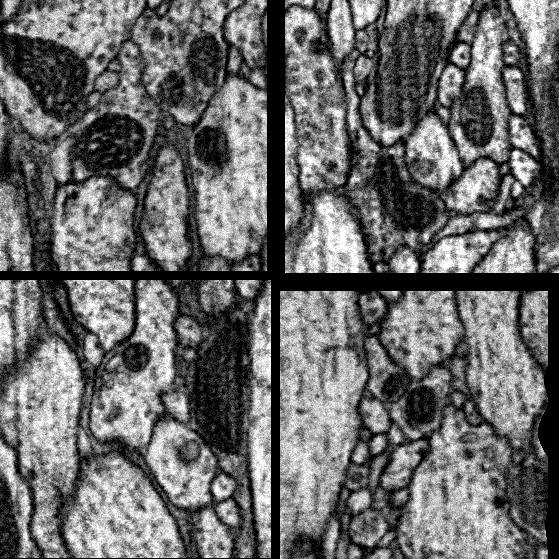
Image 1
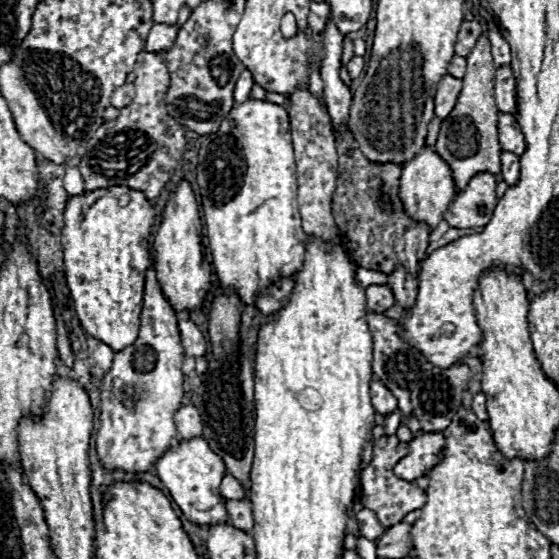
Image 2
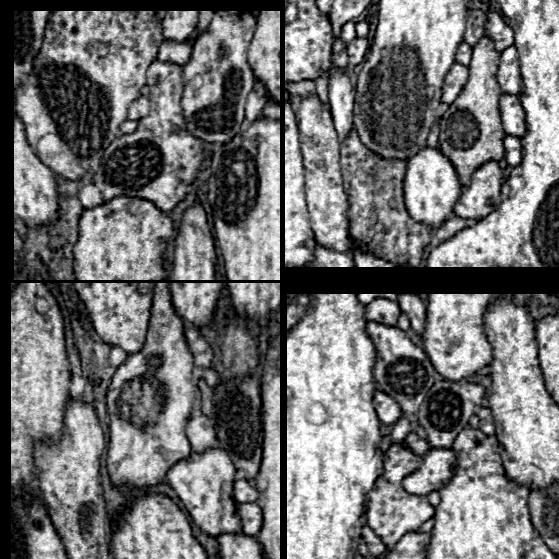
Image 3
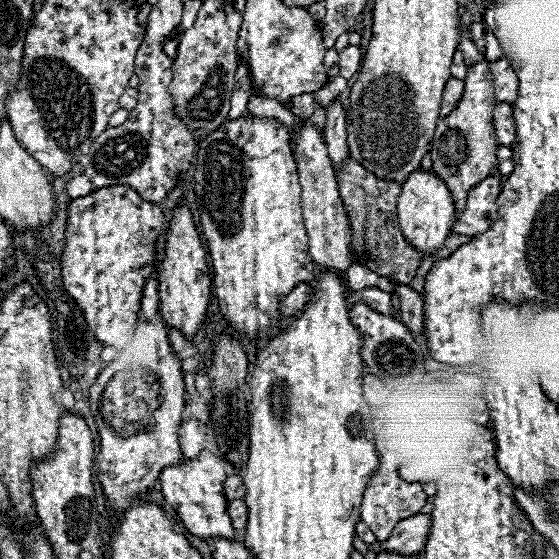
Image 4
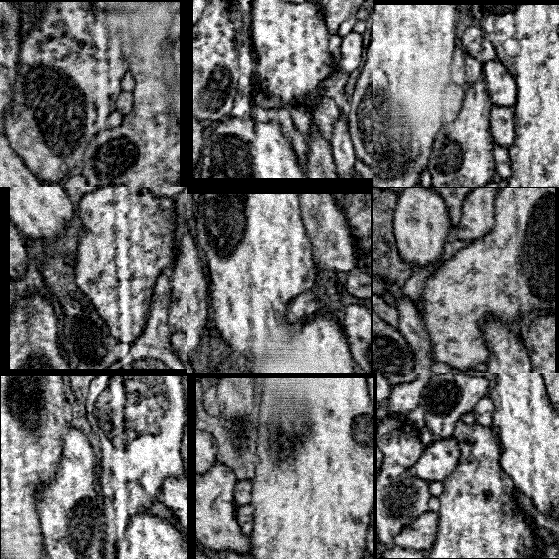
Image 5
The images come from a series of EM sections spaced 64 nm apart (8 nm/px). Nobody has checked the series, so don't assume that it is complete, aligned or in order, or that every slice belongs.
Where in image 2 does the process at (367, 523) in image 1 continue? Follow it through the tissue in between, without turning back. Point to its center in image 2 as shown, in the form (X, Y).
(370, 528)

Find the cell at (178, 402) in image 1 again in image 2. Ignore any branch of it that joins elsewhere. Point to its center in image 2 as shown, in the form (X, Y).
(188, 417)

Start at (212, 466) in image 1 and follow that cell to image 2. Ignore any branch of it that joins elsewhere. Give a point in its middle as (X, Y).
(193, 474)

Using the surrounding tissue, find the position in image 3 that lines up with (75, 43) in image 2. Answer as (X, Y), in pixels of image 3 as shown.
(88, 54)

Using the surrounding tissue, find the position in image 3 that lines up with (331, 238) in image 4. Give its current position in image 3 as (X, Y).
(336, 225)

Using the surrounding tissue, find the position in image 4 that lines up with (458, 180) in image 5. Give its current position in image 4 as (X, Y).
(458, 175)

